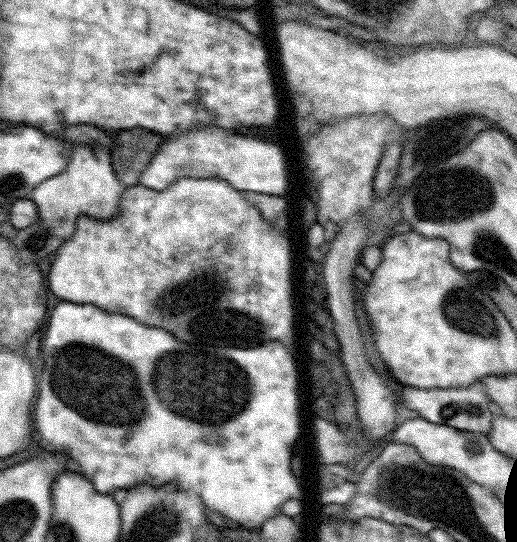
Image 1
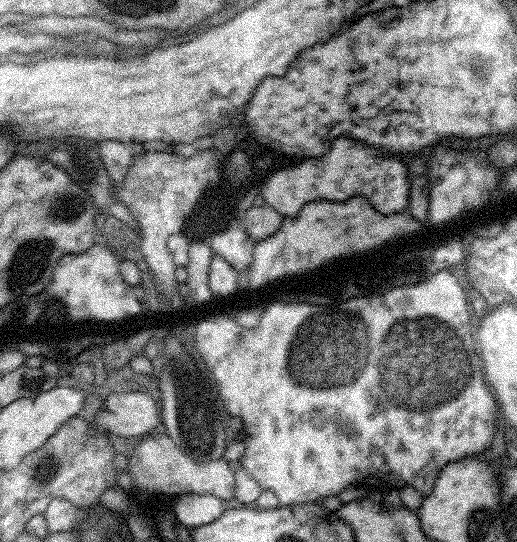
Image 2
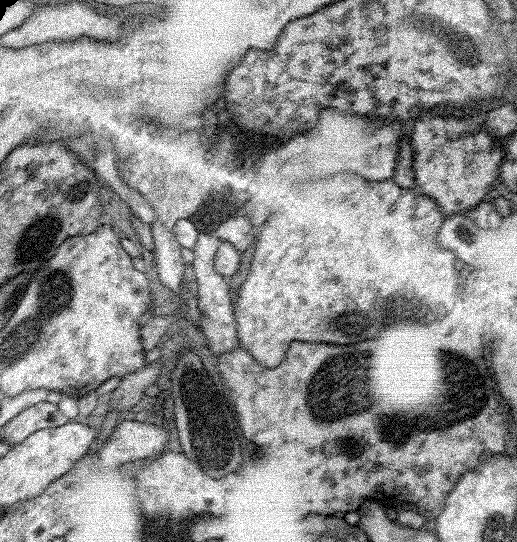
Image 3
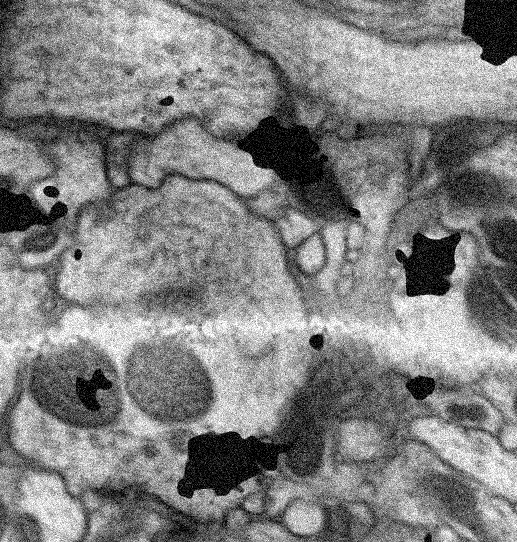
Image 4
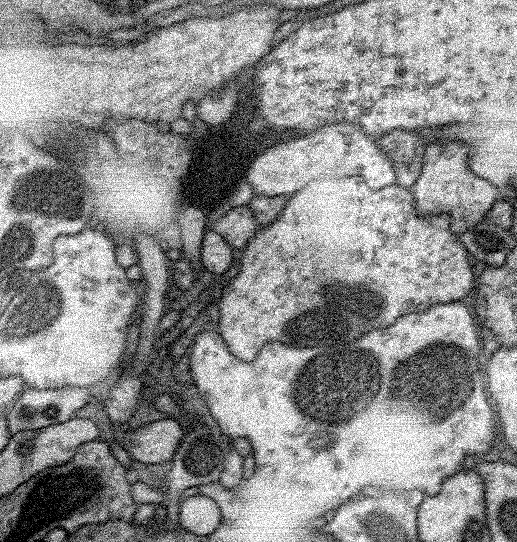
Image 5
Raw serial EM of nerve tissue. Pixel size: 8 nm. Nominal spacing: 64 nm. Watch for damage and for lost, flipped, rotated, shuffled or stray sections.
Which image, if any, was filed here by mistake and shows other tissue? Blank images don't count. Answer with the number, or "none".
none

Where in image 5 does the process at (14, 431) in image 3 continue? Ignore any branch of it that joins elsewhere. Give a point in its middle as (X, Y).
(36, 409)

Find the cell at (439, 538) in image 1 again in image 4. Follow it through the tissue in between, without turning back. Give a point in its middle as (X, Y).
(444, 537)

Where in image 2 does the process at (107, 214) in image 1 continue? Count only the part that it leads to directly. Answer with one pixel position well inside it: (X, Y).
(461, 186)

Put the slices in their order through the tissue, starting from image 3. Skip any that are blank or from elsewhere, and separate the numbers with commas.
3, 2, 4, 5, 1

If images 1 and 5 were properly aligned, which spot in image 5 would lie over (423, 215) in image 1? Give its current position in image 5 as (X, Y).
(77, 215)

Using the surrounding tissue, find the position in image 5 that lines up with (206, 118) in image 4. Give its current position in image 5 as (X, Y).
(321, 118)

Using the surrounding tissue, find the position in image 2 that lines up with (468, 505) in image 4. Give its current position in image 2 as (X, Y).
(31, 480)

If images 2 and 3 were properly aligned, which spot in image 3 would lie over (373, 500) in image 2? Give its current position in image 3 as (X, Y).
(385, 514)

